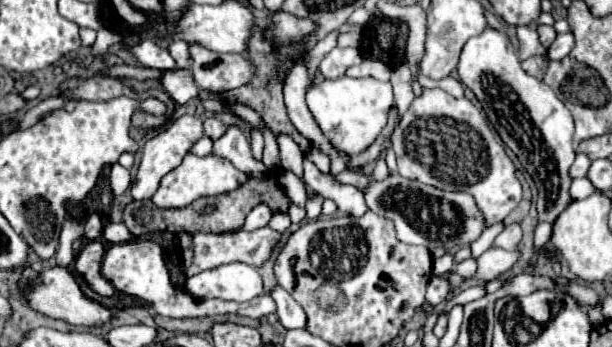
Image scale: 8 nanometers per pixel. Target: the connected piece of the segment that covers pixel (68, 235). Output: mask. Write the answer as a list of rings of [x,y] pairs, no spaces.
[[[72,218],[66,219],[61,226],[59,250],[55,254],[57,264],[61,264],[61,266],[69,266],[71,264],[69,258],[75,258],[73,256],[73,242],[77,238],[81,238],[81,236],[83,236],[83,224]]]

